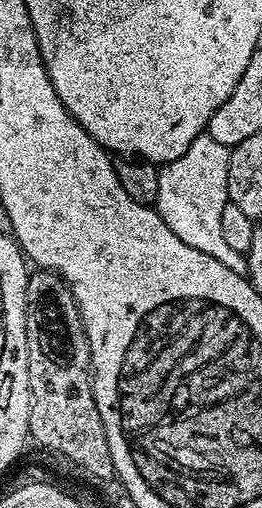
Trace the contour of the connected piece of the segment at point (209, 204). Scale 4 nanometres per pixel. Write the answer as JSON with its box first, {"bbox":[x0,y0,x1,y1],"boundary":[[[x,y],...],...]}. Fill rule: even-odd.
{"bbox":[155,132,246,273],"boundary":[[[209,132],[200,133],[195,143],[191,143],[191,147],[187,147],[187,151],[183,151],[179,159],[158,168],[159,195],[155,208],[167,227],[171,227],[171,231],[175,231],[175,235],[179,235],[179,239],[183,239],[187,247],[203,251],[203,255],[211,255],[211,259],[219,259],[219,263],[223,263],[223,267],[231,267],[231,271],[245,273],[246,254],[234,251],[222,234],[223,207],[229,204],[229,150],[230,146],[211,139]]]}

